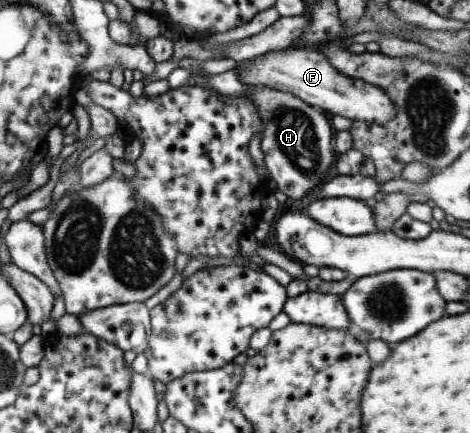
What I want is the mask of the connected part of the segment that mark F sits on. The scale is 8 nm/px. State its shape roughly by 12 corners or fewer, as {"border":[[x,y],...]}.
{"border":[[289,47],[235,69],[247,86],[288,91],[329,115],[388,123],[382,88]]}

